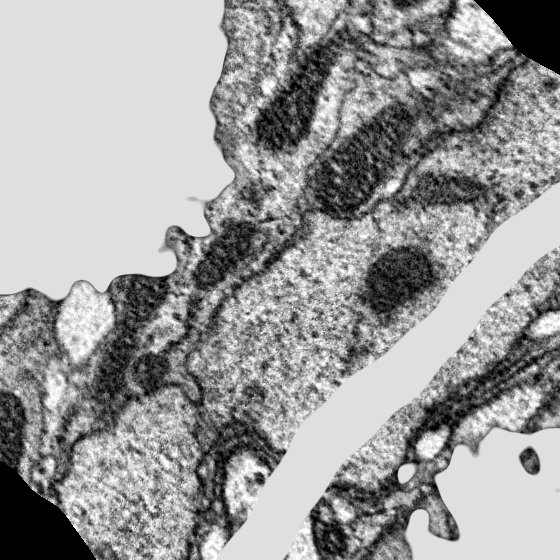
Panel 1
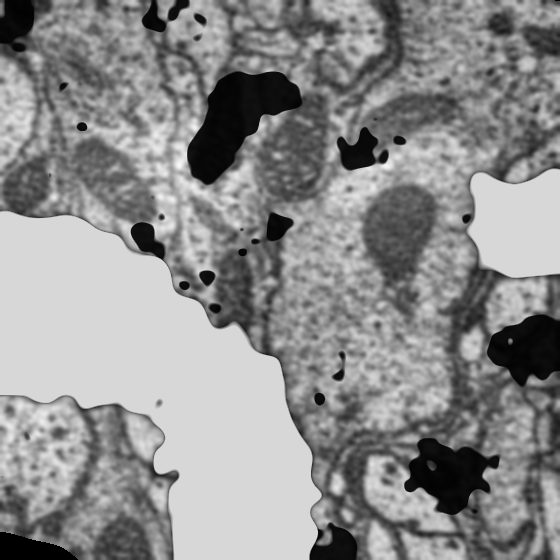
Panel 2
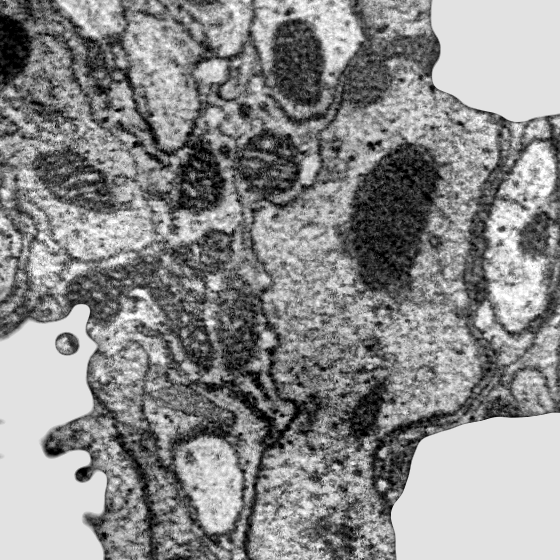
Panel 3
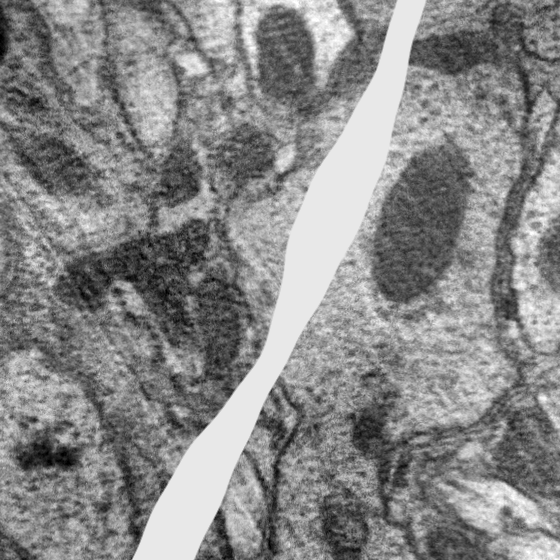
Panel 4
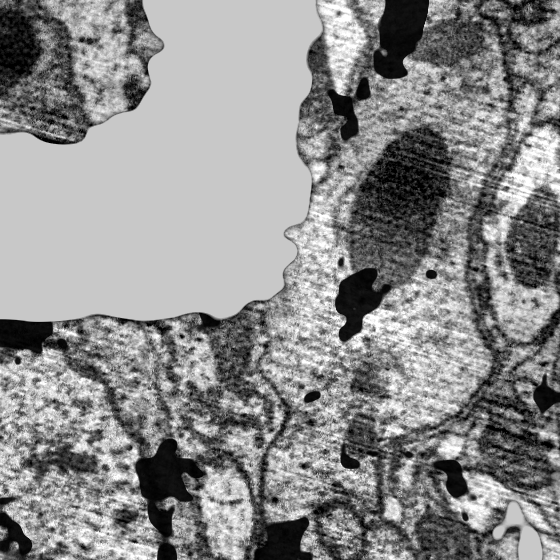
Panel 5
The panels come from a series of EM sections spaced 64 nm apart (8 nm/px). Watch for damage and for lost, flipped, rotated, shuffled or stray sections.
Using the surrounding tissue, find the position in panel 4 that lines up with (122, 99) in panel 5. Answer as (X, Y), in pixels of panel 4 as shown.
(101, 89)

